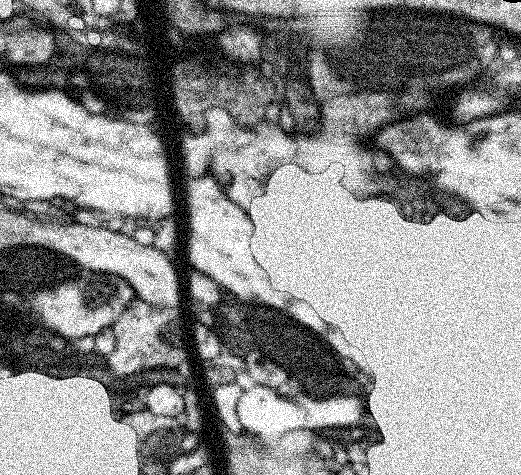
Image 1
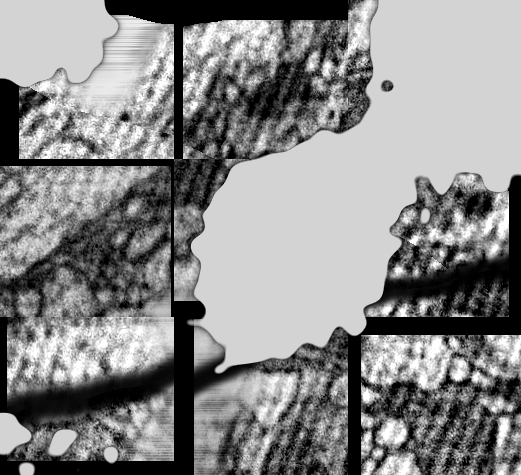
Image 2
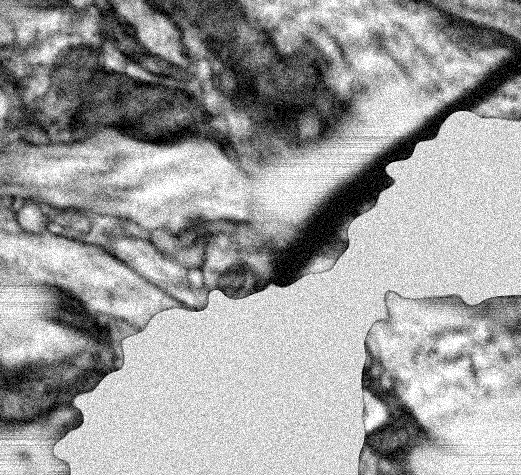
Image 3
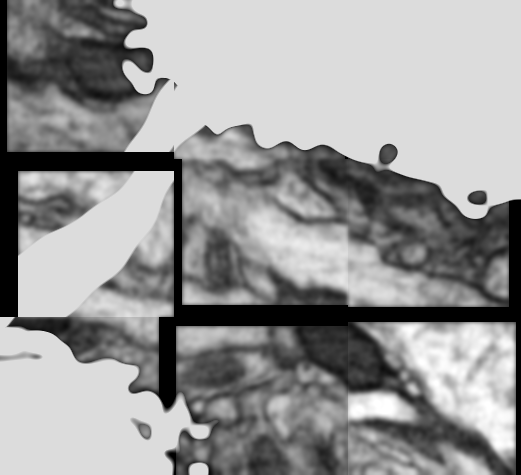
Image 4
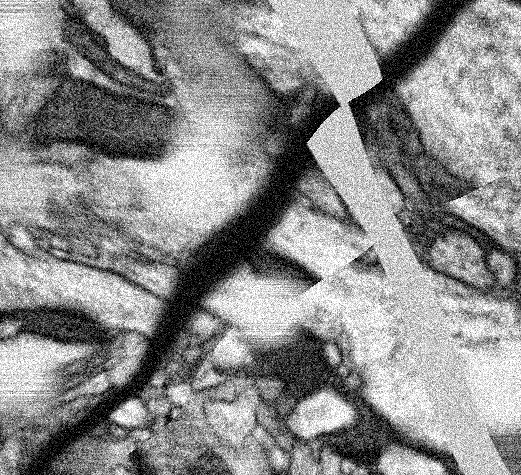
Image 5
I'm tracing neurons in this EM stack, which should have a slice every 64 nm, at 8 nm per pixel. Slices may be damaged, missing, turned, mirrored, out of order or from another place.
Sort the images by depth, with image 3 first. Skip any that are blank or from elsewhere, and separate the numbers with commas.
3, 5, 2, 4, 1

